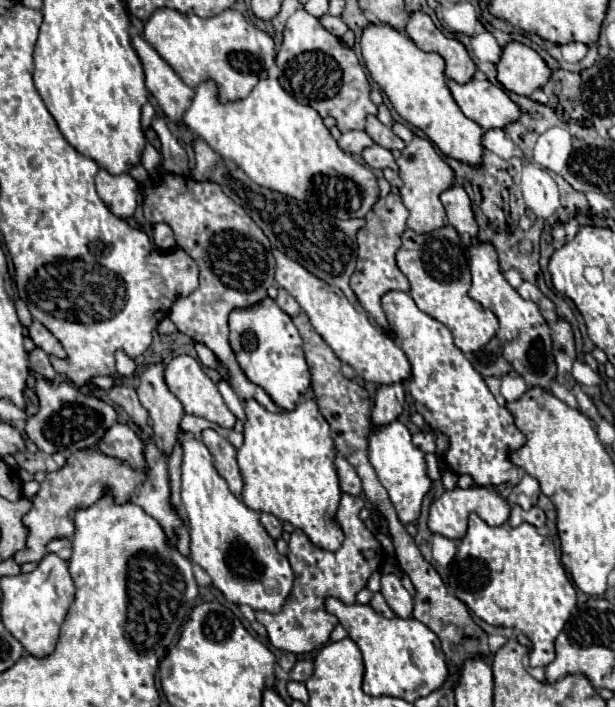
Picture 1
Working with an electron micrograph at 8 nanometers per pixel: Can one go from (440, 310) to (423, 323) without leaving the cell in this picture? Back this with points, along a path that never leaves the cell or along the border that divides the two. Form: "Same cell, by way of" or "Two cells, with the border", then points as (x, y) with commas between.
Two cells, with the border (409, 291), (411, 298), (413, 298), (415, 304), (423, 312), (432, 316), (435, 320), (439, 320), (439, 322), (442, 322), (451, 330), (457, 348)

